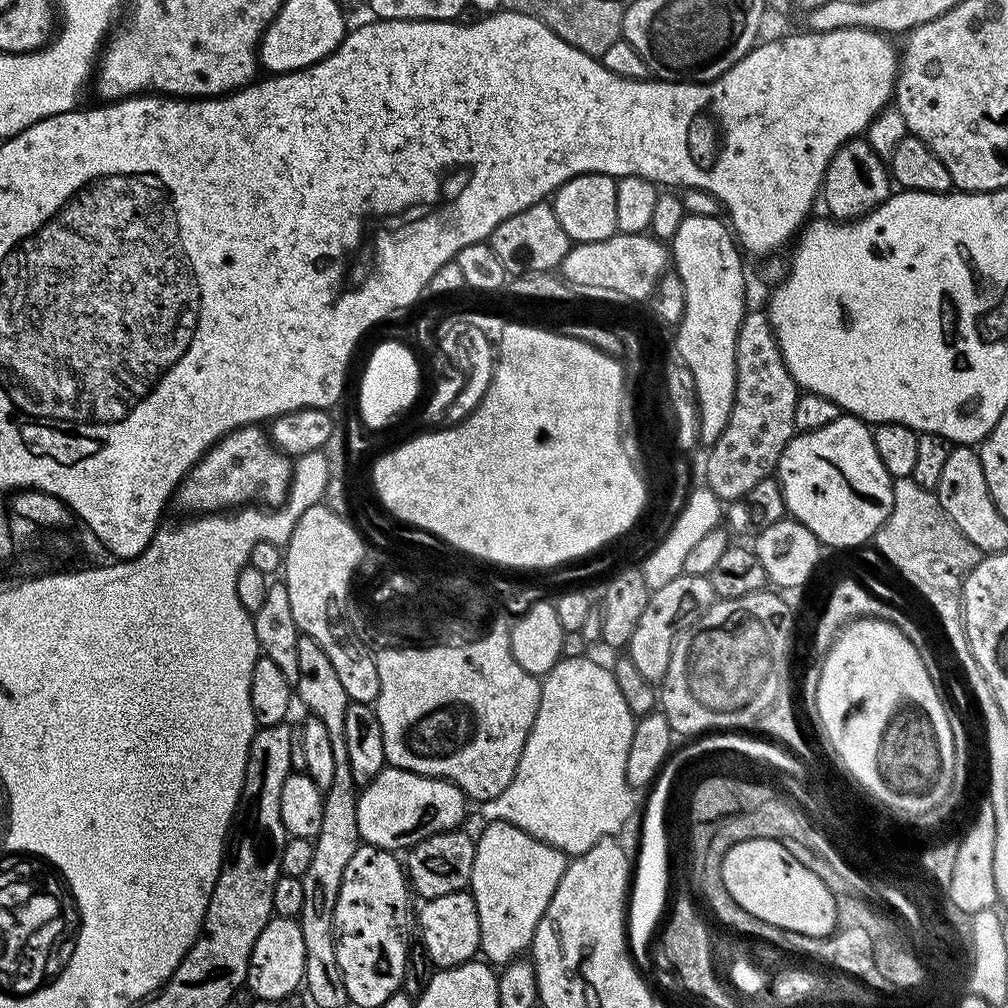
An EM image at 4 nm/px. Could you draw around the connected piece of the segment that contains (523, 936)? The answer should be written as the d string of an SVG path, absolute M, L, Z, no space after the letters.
M494 820L483 826L480 836L475 837L470 891L478 906L483 959L489 965L503 966L511 964L529 949L532 935L546 906L550 906L550 898L554 898L554 890L558 890L558 882L570 860L554 846L526 834L526 830L513 824Z

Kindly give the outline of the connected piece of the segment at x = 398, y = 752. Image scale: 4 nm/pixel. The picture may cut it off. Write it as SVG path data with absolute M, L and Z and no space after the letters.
M496 624L496 632L484 644L472 644L472 648L384 652L380 656L378 682L380 689L374 709L381 724L385 758L391 767L451 780L469 801L475 802L493 800L510 786L534 718L538 718L541 681L514 662L510 636L504 636L504 624Z

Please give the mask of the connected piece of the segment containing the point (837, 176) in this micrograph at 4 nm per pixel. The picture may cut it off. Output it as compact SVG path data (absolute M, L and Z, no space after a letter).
M867 139L848 140L830 158L830 166L824 175L822 204L828 207L827 215L833 220L851 222L872 212L890 195L890 172L885 161L868 145Z

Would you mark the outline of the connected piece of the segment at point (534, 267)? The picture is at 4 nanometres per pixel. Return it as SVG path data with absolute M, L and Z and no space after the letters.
M548 202L531 204L526 210L506 218L493 230L490 243L494 254L498 254L498 262L502 262L502 266L513 277L520 276L523 272L528 272L527 274L551 273L556 263L562 262L568 257L570 247L566 230L562 230L562 222L558 222L558 214L554 214L551 203Z

